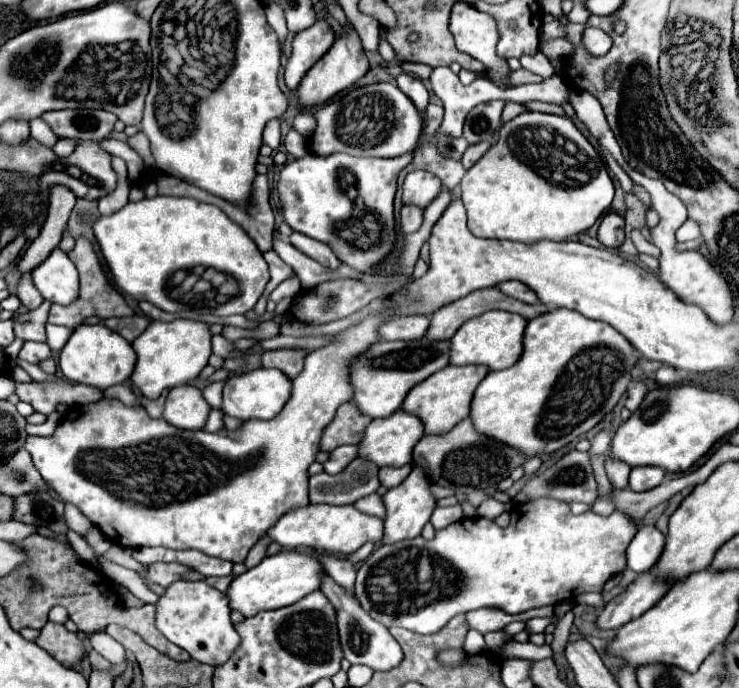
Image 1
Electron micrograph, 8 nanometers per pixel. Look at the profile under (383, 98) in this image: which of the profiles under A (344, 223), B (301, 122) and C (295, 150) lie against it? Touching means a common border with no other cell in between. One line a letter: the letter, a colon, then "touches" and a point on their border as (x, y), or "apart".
A: touches (359, 156)
B: touches (315, 127)
C: touches (307, 145)

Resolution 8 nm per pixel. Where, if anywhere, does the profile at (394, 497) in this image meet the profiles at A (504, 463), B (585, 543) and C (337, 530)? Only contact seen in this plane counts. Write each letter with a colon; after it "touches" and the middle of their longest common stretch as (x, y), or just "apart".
A: touches (424, 472)
B: touches (399, 541)
C: touches (382, 531)

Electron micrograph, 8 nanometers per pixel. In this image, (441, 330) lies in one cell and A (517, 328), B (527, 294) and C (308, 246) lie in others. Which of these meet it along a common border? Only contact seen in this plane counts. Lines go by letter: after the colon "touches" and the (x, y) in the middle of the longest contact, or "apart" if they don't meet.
A: touches (485, 312)
B: touches (514, 297)
C: apart

